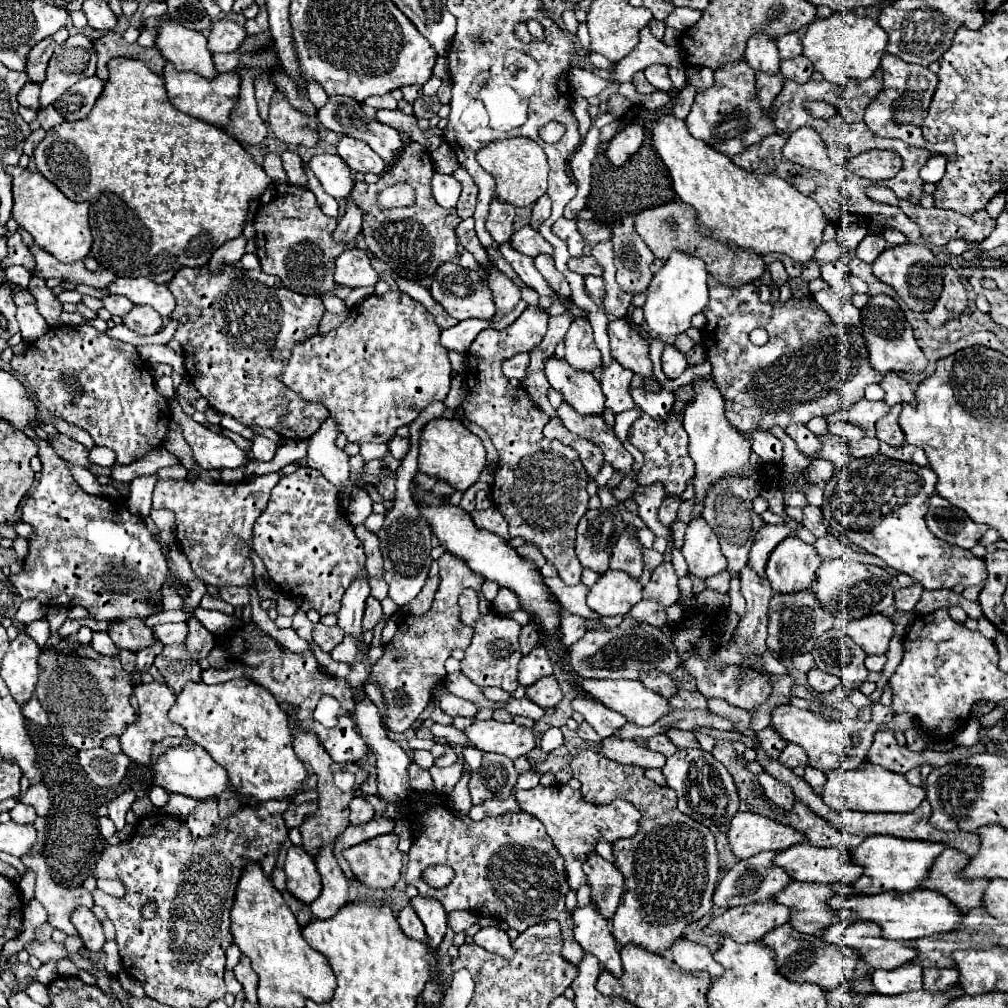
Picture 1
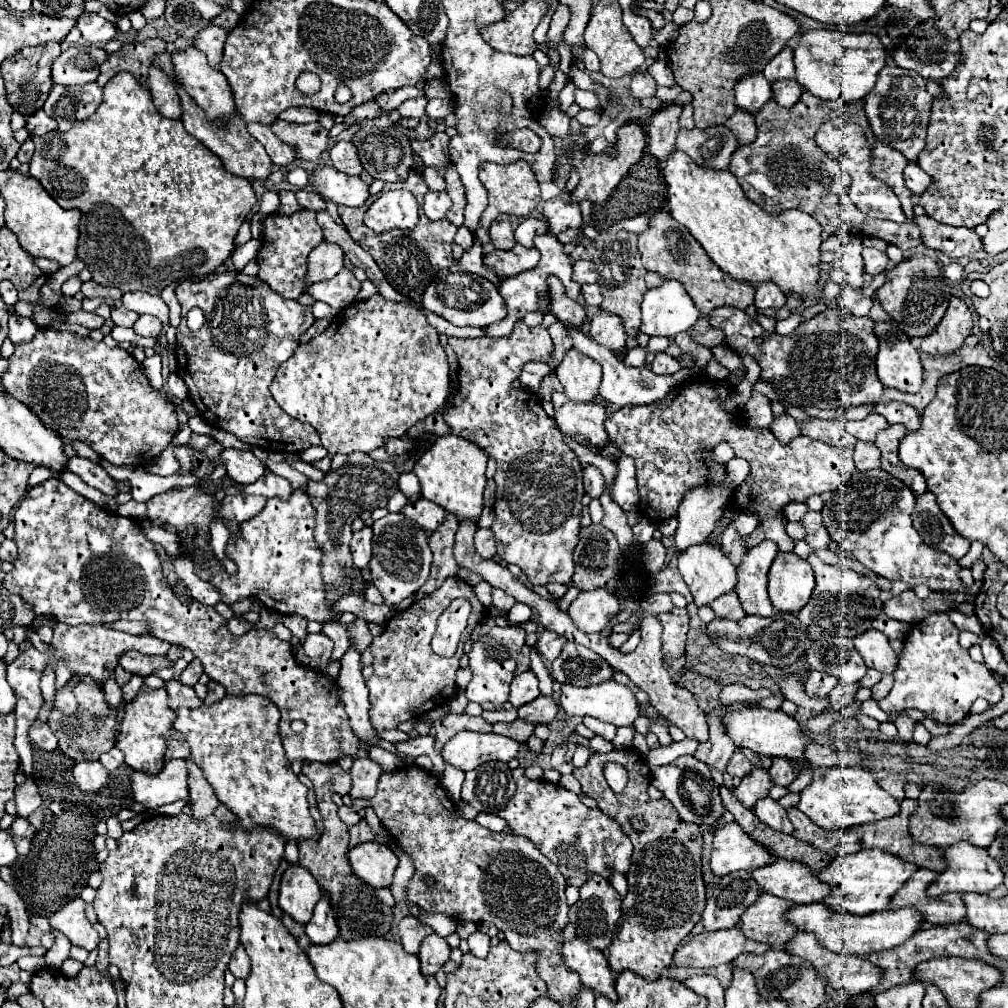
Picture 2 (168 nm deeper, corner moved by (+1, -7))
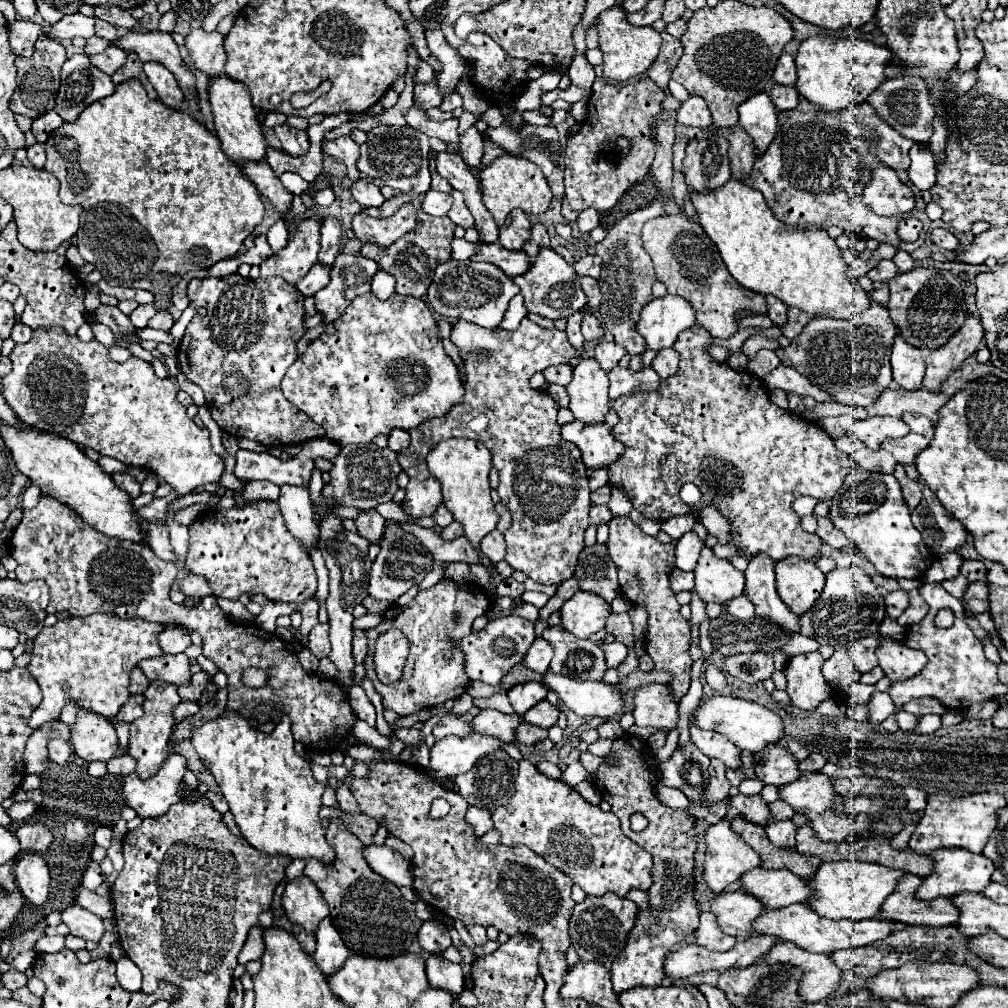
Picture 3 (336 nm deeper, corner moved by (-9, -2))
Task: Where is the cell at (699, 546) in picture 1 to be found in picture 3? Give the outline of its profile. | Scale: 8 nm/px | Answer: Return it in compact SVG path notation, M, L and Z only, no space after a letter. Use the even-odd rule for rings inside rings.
M711 548L701 550L695 572L695 590L703 602L725 604L743 594L745 576L727 558L719 558Z

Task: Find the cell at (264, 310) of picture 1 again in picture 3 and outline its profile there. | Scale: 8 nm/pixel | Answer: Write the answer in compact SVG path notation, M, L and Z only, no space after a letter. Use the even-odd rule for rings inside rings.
M237 272L225 278L195 278L187 286L187 296L191 300L191 308L199 310L199 314L195 314L185 330L177 360L181 372L203 388L207 400L205 406L219 428L235 438L251 438L265 446L287 446L313 438L325 438L325 430L307 418L307 414L297 410L291 402L287 402L279 390L287 368L297 358L295 344L305 334L305 298L283 278L253 280L243 278Z

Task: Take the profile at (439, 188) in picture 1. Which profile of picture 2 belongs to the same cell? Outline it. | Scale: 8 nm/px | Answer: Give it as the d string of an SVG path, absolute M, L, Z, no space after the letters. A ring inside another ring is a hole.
M427 193L425 195L425 201L423 201L423 213L431 219L431 221L437 221L437 219L443 219L447 209L451 207L451 199L447 193Z

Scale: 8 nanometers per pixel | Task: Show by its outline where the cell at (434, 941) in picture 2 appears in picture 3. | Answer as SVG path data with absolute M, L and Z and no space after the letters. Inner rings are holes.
M431 954L427 960L427 978L435 988L449 990L451 994L459 994L463 990L463 970L461 964L453 964L445 960L441 954Z

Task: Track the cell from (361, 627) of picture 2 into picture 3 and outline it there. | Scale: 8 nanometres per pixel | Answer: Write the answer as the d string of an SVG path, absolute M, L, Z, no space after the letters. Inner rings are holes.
M355 630L353 634L353 658L355 662L363 662L367 656L367 632L365 630Z

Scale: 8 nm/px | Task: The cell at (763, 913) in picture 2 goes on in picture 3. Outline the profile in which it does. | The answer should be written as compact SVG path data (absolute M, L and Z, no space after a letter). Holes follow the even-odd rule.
M735 890L717 896L711 910L717 914L719 926L725 930L725 934L745 938L755 932L753 924L765 912L765 906L755 896L743 890Z

